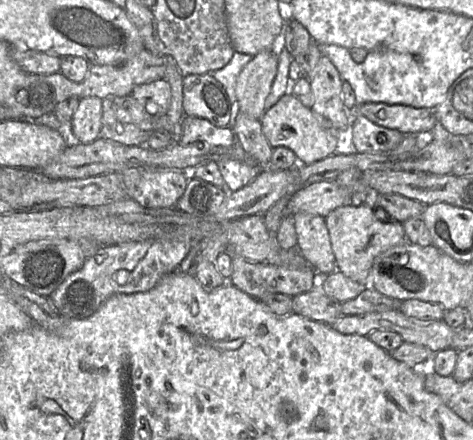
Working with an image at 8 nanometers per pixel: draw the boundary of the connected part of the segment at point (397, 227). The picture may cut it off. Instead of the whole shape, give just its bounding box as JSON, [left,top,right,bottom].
[325,203,407,286]

